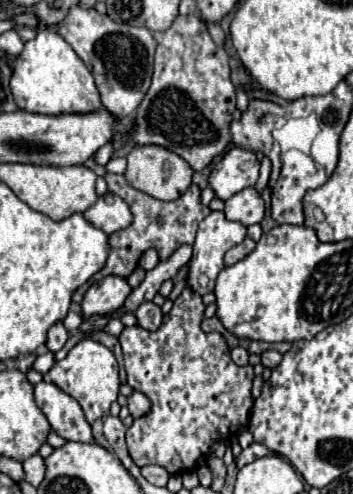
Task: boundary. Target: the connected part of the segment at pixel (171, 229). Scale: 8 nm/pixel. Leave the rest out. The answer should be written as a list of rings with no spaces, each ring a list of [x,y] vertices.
[[[106,174],[106,184],[108,184],[108,190],[112,194],[118,194],[132,210],[134,214],[134,222],[124,228],[124,230],[118,230],[114,234],[110,234],[110,256],[108,256],[108,262],[106,266],[94,274],[86,284],[82,284],[74,296],[72,296],[72,302],[78,306],[82,302],[82,296],[84,292],[98,280],[106,278],[106,276],[118,276],[118,272],[132,272],[136,266],[138,266],[138,260],[140,256],[148,250],[148,248],[158,248],[158,256],[160,258],[168,258],[180,244],[194,244],[194,238],[196,238],[196,230],[198,230],[198,224],[210,214],[210,208],[202,204],[200,196],[202,196],[202,190],[192,184],[188,188],[186,194],[182,194],[182,198],[174,200],[174,202],[160,202],[152,196],[148,196],[146,192],[140,192],[136,188],[132,188],[126,180],[124,174]]]

